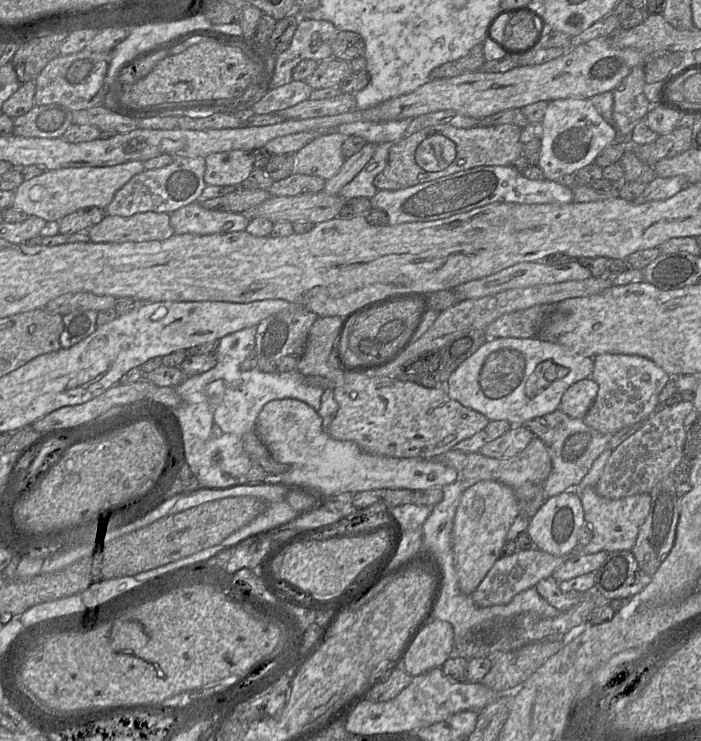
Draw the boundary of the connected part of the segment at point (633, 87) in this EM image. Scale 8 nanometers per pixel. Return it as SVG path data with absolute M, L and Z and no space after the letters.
M637 65L613 90L612 119L621 136L629 135L651 108L643 92L644 85L644 67Z

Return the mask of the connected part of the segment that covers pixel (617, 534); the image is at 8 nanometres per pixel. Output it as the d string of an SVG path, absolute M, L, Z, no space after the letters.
M587 487L579 492L579 497L584 510L585 522L591 526L593 538L587 545L578 546L571 554L632 550L636 543L639 529L649 513L650 494L641 493L612 500L598 495L595 487Z

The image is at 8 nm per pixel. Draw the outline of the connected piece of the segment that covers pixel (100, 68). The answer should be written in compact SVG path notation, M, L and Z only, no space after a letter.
M87 49L52 59L36 77L36 106L60 104L71 111L90 109L104 104L106 74L111 61L111 52L94 52Z

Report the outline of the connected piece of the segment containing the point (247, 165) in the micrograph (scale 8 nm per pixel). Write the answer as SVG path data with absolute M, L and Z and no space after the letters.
M242 150L212 153L205 157L204 182L211 186L235 186L254 169L250 154Z

